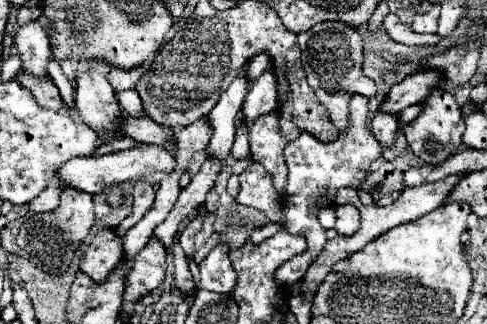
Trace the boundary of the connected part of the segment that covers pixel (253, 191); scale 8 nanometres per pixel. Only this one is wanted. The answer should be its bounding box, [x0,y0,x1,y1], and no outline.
[236,162,285,226]

